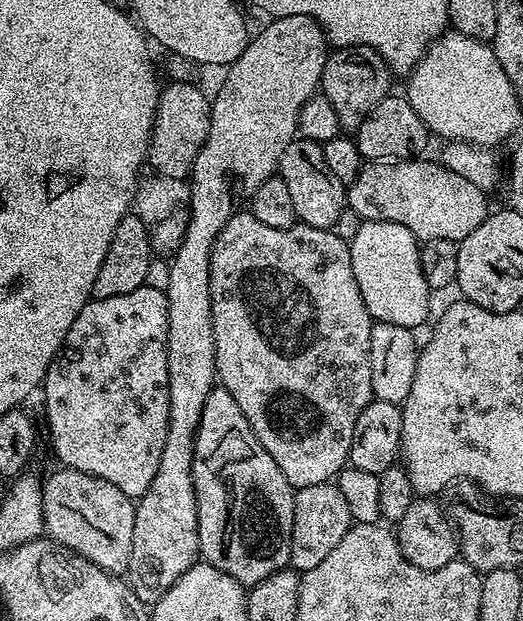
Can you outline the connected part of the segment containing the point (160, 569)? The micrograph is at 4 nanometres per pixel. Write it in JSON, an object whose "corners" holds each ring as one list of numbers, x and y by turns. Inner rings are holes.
{"corners":[[281,16,280,18,271,18,268,21,268,26,260,32,259,35,252,37,247,43,245,52,241,52,241,56,237,56,237,60,232,62,230,66,226,67,223,78,223,83,219,86,219,91,213,94,211,98,211,119,209,120,209,136,205,140,205,144,201,148,201,152,197,152,197,160,193,164,191,173,189,175,189,207,191,206,191,215,186,215,186,230,180,246,177,247,174,254,170,255,169,261,171,267,169,268,169,288,167,289,167,367,169,368,169,432,165,436,165,452,161,452,161,464,157,464,157,476,153,476,153,484,149,484,149,488,142,494,138,500,135,508,135,519,133,520,133,552,129,552,129,564,125,571,126,581,129,583,131,591,133,591,144,604,154,604,161,600,161,596,165,596,165,592,169,592,169,588,173,588,173,584,177,584,177,580,181,580,181,576,185,576,185,572,189,572,189,568,196,565,197,559,200,557,199,553,199,537,197,536,197,500,195,499,195,489,193,488,193,476,191,475,191,465,193,464,193,448,195,447,195,433,199,427,201,420,201,412,205,408,205,400,209,398,209,392,216,389,217,375,215,372,215,341,213,340,213,304,211,303,211,293,209,292,209,260,213,252,213,244,217,240,217,236,221,232,221,228,225,228,225,224,229,224,229,220,239,211,244,209,245,204,250,203,253,192,257,192,257,188,261,188,261,184,265,184,265,180,269,180,279,169,279,161,285,152,285,148,289,148,289,144,294,142,297,137,298,128,298,114,301,112,302,106,310,100,311,97,317,94,323,80,323,69,325,68,325,60,329,53,329,43,327,36,323,29,320,28,318,22,312,20,309,16]]}

